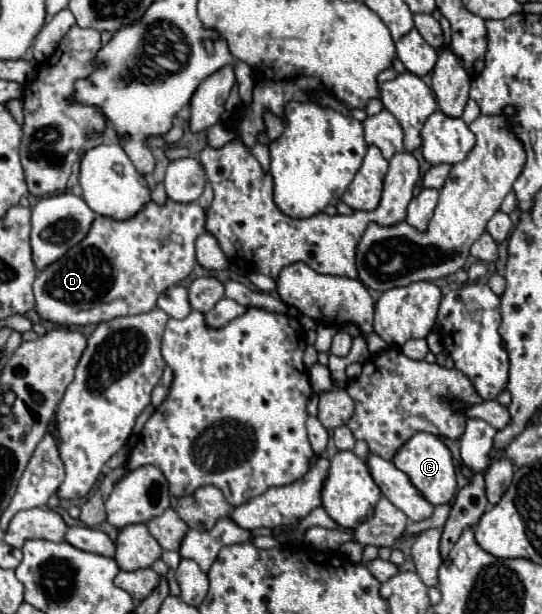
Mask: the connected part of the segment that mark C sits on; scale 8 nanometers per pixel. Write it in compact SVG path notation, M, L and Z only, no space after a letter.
M416 433L410 441L406 441L398 449L392 463L396 465L396 469L400 469L402 473L408 475L408 479L420 491L420 495L428 503L432 503L434 507L438 507L442 503L450 503L454 499L454 495L456 495L456 469L454 469L452 455L450 455L448 447L438 437L434 437L430 433Z

